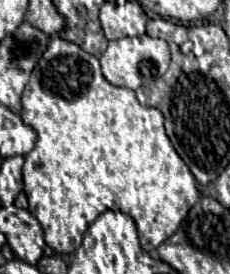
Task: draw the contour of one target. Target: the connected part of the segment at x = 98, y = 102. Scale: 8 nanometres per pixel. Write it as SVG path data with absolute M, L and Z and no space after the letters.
M51 38L23 90L21 118L37 132L37 144L23 164L23 190L29 200L29 212L45 232L45 244L55 252L75 252L89 224L107 209L125 212L135 220L141 248L149 252L179 228L189 208L201 198L195 176L165 134L161 112L141 106L131 88L109 84L101 74L99 60L73 42Z

